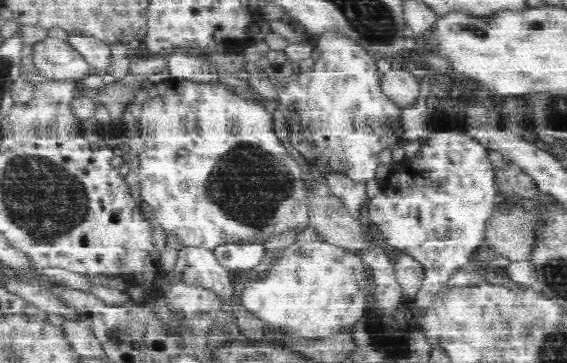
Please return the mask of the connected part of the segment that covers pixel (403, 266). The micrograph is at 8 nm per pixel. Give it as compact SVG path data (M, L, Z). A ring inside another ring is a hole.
M402 253L395 264L396 278L401 286L403 300L414 299L426 278L424 264L416 258Z

